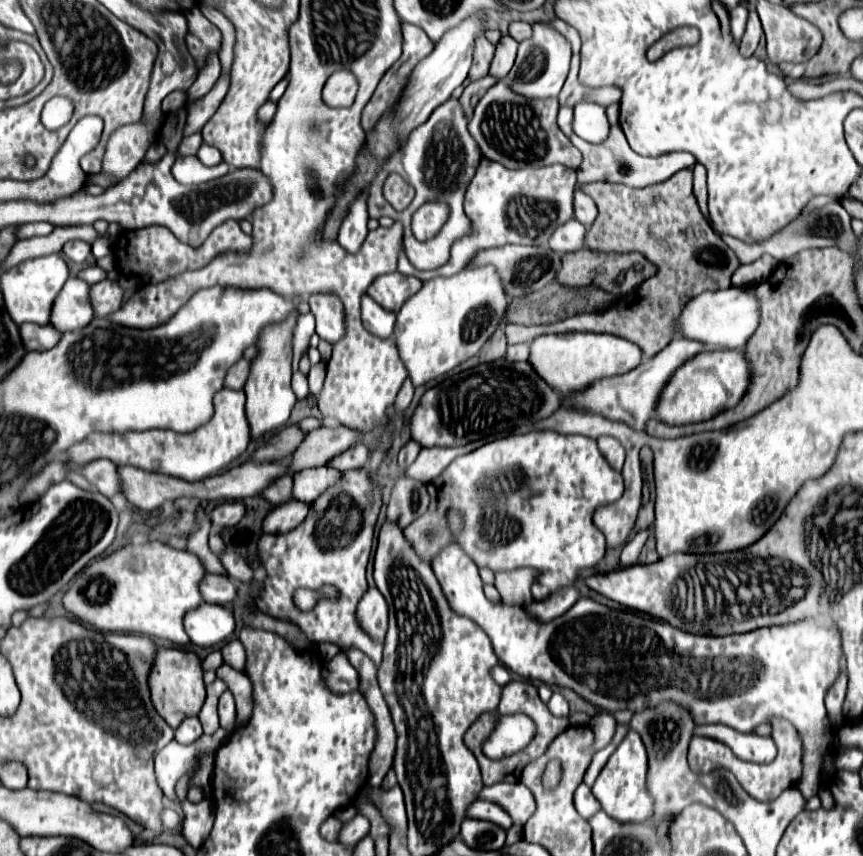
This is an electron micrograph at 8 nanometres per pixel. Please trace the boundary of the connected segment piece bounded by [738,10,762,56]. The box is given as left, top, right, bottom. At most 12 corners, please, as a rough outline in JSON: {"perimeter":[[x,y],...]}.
{"perimeter":[[754,10],[748,14],[746,32],[738,44],[742,56],[752,56],[762,36]]}

